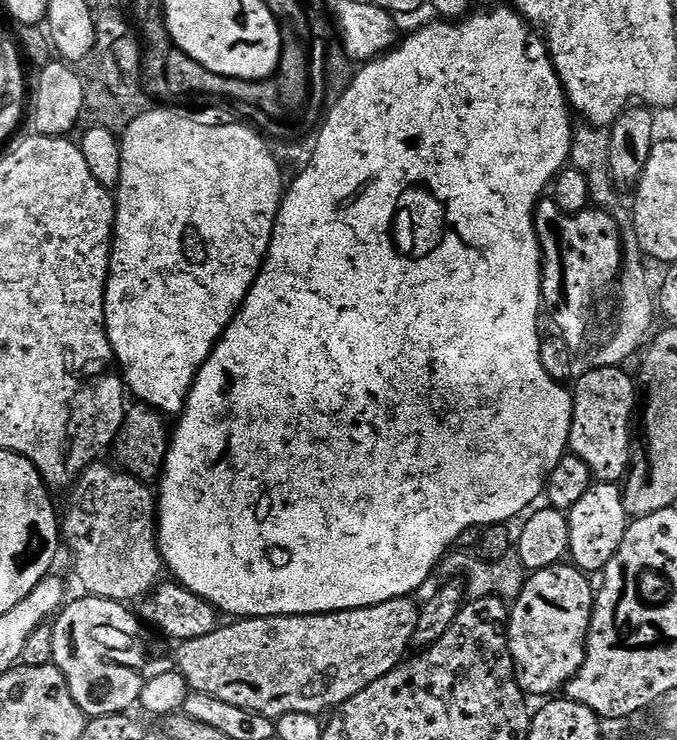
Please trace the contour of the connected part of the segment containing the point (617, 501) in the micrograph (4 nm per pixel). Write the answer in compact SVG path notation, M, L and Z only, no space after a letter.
M596 482L591 485L567 509L568 525L570 526L570 560L575 567L585 574L602 571L614 558L618 546L622 546L622 538L628 529L630 518L624 509L624 492L615 483Z

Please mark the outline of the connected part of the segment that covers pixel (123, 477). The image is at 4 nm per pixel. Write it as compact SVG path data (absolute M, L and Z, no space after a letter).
M100 463L89 464L67 493L68 509L62 512L62 536L66 548L72 551L76 576L87 595L121 602L139 602L161 583L160 575L166 572L158 539L158 496L153 489L152 492L148 489L151 487L145 481L134 478L115 463Z

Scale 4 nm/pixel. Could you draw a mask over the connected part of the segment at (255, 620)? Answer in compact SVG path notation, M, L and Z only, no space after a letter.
M402 597L391 599L388 602L380 603L374 607L355 608L352 611L320 613L318 615L280 615L280 616L256 616L243 617L230 624L221 625L216 628L213 634L206 634L203 638L194 638L183 641L174 652L174 662L177 671L181 673L187 681L191 691L210 694L211 697L219 698L222 702L227 702L230 706L239 706L244 710L253 710L264 717L280 719L290 713L314 713L321 715L335 709L356 694L361 693L366 686L376 682L378 678L384 677L401 663L409 653L414 630L418 626L418 614L420 613L419 603L413 597Z

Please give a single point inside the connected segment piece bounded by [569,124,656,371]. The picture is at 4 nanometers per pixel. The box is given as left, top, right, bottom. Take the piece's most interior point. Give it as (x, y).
(590, 152)

